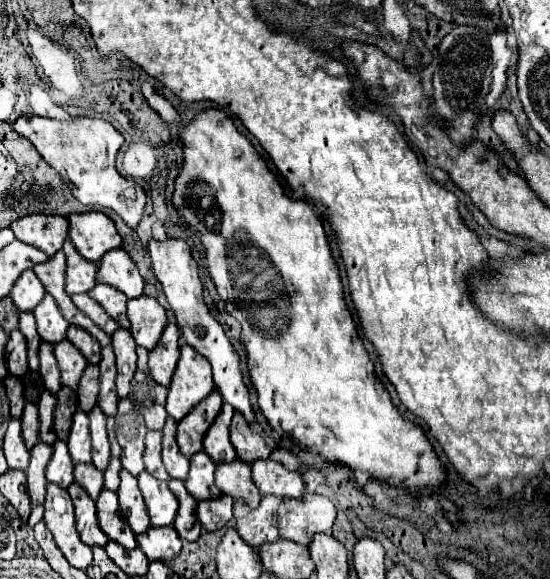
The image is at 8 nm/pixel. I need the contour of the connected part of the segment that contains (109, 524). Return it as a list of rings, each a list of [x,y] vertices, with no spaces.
[[[102,489],[100,497],[96,499],[96,517],[100,529],[108,535],[108,539],[120,543],[126,549],[136,547],[136,537],[118,509],[118,497],[114,491]]]

